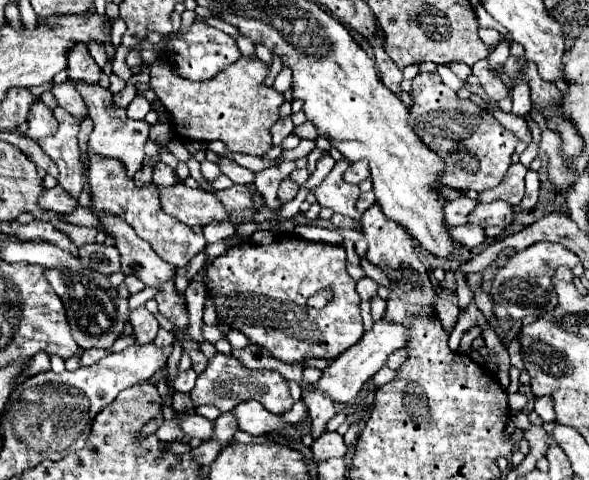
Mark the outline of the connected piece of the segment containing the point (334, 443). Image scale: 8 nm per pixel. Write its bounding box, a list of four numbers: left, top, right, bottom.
[312,433,348,459]

